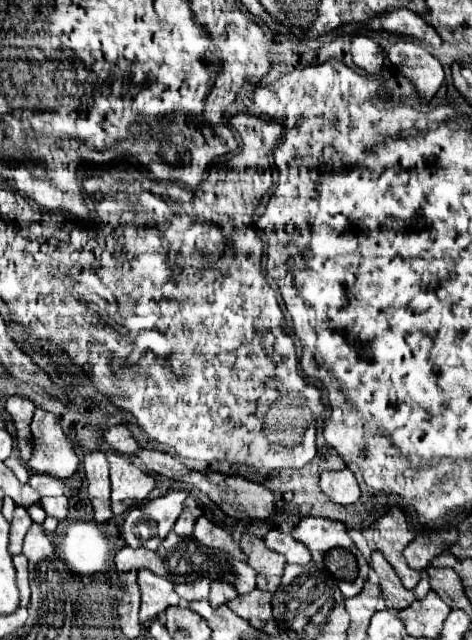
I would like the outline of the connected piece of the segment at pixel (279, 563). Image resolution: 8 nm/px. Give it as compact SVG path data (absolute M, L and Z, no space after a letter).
M243 534L239 544L241 544L241 550L249 556L247 564L253 566L253 570L257 572L257 588L275 592L281 584L285 556L269 550L265 542L255 534Z

